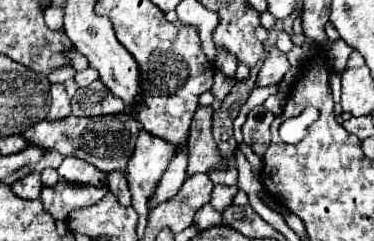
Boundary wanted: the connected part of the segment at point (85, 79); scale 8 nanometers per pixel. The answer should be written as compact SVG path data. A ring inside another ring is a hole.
M87 68L87 70L83 70L83 72L77 72L75 74L75 82L77 82L77 86L79 88L83 88L83 86L89 86L93 80L97 80L99 76L97 76L97 72L93 70L93 68Z

